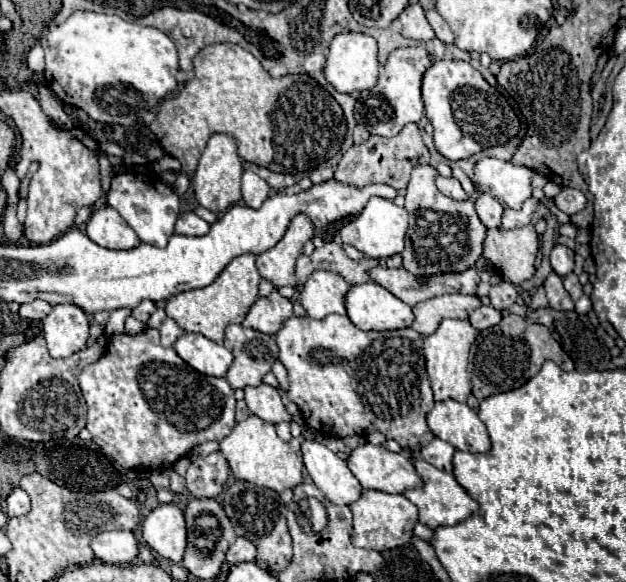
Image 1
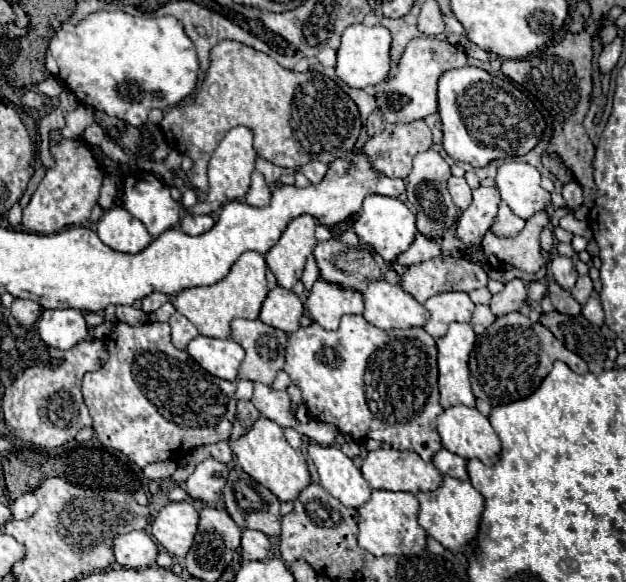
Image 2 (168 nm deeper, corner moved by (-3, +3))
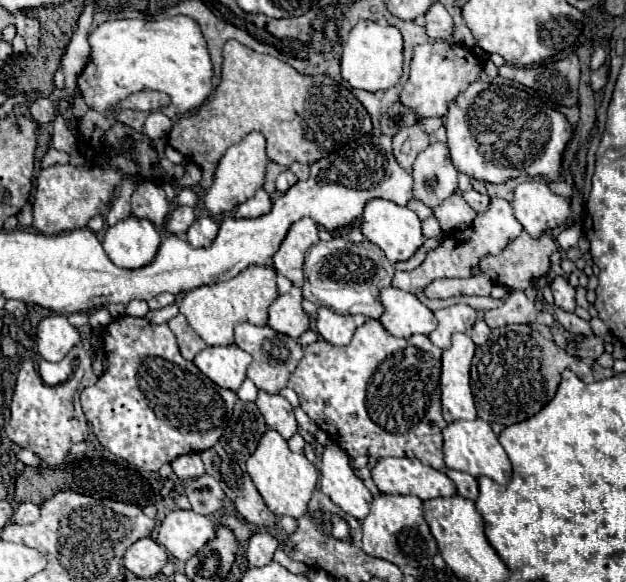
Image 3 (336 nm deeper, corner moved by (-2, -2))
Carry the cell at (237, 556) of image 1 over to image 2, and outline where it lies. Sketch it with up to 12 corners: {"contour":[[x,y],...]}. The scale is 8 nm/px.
{"contour":[[242,533],[244,561],[264,561],[272,549],[268,535]]}

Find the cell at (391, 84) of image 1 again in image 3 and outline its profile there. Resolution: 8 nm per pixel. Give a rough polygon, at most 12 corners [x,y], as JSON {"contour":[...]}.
{"contour":[[441,40],[413,50],[399,102],[441,118],[481,60]]}

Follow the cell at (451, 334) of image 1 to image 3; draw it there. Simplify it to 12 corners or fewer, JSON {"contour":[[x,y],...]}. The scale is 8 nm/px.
{"contour":[[455,332],[441,356],[445,422],[477,416],[469,368],[475,344]]}

